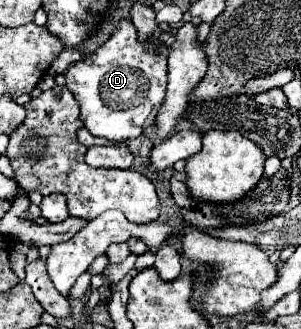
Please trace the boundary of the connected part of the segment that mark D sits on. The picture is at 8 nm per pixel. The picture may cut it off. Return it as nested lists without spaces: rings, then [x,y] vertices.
[[[122,18],[112,38],[94,54],[74,62],[66,70],[66,88],[80,104],[80,118],[92,136],[102,136],[110,142],[126,142],[142,136],[152,124],[156,110],[164,98],[166,58],[170,46],[142,42],[138,30],[128,18]]]

